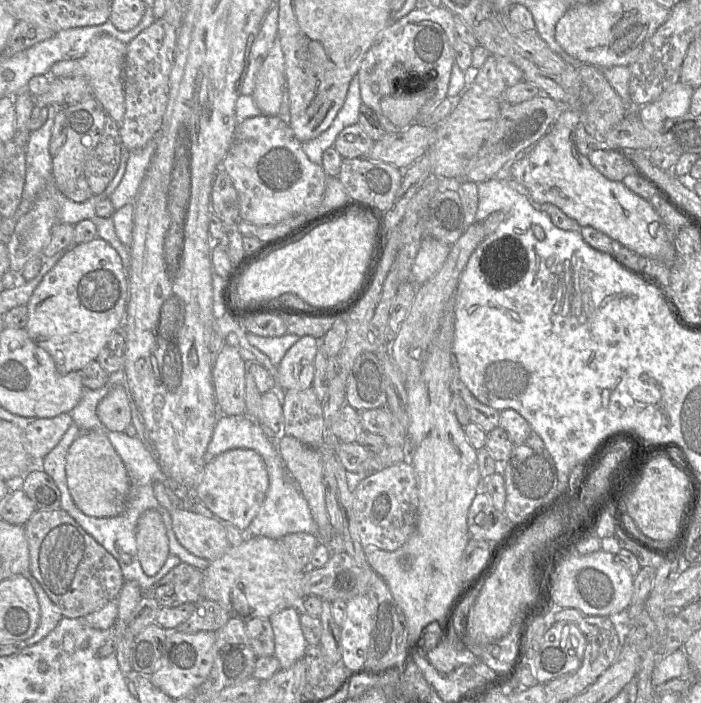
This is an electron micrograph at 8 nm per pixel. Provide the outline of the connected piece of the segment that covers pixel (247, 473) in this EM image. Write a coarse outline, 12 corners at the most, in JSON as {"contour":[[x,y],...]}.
{"contour":[[227,450],[204,466],[195,495],[245,531],[269,488],[262,457]]}

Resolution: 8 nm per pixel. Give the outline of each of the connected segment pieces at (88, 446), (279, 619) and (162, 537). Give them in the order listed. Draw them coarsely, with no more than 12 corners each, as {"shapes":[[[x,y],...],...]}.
{"shapes":[[[81,432],[66,455],[75,505],[127,507],[129,477],[107,436]],[[289,607],[269,620],[281,669],[304,656],[301,610]],[[158,510],[140,516],[136,545],[143,572],[157,574],[170,554]]]}

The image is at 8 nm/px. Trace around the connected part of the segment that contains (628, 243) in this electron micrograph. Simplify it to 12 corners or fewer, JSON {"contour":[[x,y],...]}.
{"contour":[[577,109],[511,176],[639,255],[675,260],[650,202],[576,148]]}

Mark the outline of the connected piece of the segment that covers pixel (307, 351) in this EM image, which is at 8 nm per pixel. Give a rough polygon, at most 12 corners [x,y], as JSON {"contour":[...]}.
{"contour":[[300,337],[277,366],[278,387],[311,388],[318,342]]}

